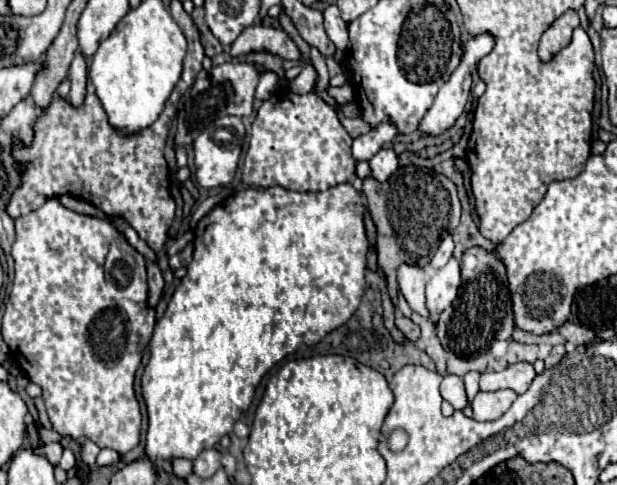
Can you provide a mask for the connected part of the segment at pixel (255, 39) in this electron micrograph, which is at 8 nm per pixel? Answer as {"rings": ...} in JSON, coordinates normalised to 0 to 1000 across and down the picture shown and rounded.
{"rings":[[[407,52],[400,56],[384,85],[374,93],[374,113],[378,118],[394,118],[407,105],[429,101],[439,109],[449,109],[459,122],[475,122],[488,126],[491,113],[485,97],[472,85],[472,76],[452,60],[452,56],[433,56],[433,52]]]}

